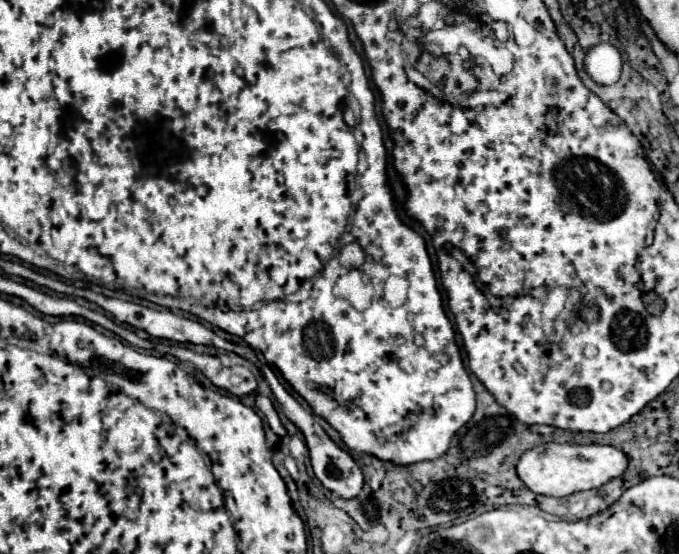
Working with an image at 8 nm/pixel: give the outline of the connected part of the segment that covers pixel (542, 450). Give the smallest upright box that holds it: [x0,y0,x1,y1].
[516,443,626,497]

